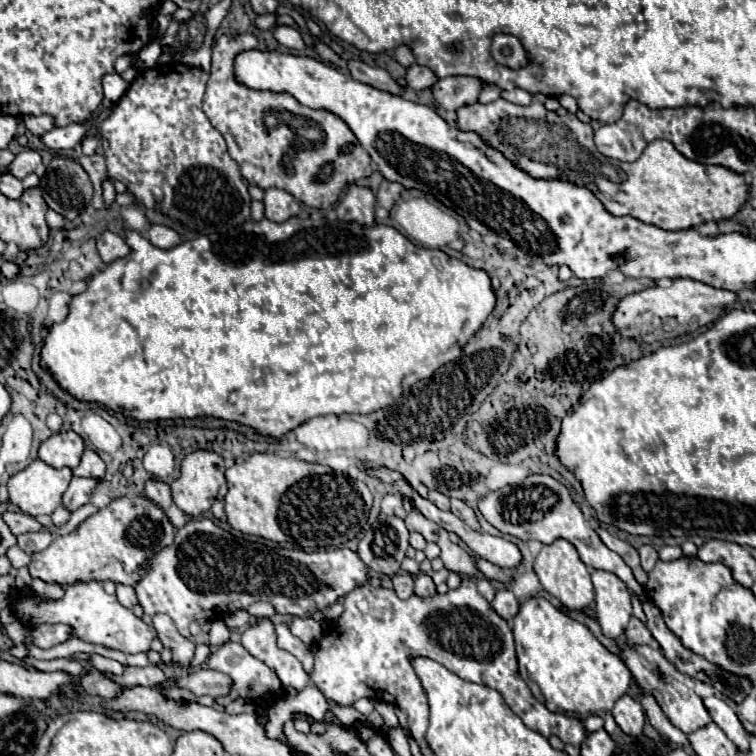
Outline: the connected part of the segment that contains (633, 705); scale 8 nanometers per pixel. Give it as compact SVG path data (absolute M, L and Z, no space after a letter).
M623 695L615 707L613 707L613 717L615 723L623 729L625 735L629 737L641 737L643 735L643 725L645 725L645 713L641 703L633 701L629 695Z

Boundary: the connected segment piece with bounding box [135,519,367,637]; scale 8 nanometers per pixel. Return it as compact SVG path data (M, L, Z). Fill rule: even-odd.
M195 519L189 521L185 527L181 527L175 535L175 541L167 547L161 549L153 559L151 565L147 567L147 573L137 581L135 591L137 599L143 605L147 615L157 615L165 613L169 615L179 633L183 637L189 637L189 623L193 619L199 619L199 613L205 613L207 619L223 619L225 615L237 611L237 609L247 609L249 605L257 601L269 601L275 605L277 613L281 615L293 615L293 617L305 617L307 613L321 611L323 607L333 605L359 585L367 583L367 567L359 559L357 553L351 549L335 549L327 553L327 563L329 567L325 573L313 573L313 567L317 565L311 555L303 551L289 551L281 547L269 547L263 541L247 541L247 539L237 539L229 531L223 531L217 527L211 519Z

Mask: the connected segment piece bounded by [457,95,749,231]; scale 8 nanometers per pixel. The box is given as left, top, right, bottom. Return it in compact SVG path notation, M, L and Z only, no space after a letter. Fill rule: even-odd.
M533 95L533 103L527 107L513 105L501 97L487 105L467 105L457 111L457 127L463 131L471 129L485 141L499 141L493 147L503 151L533 177L557 177L591 185L589 189L601 199L609 213L631 215L661 229L679 231L699 227L713 219L729 219L747 203L749 185L743 175L727 167L689 161L669 141L651 141L633 163L603 157L593 145L591 127L581 123L573 113L560 117L554 111L547 111L543 105L546 99L545 95ZM555 125L559 125L559 133L555 133Z

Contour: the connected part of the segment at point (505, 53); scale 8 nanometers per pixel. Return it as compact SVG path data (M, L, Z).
M495 35L493 37L493 47L491 47L493 59L501 65L507 65L511 69L519 69L527 63L525 49L521 41L513 35Z

